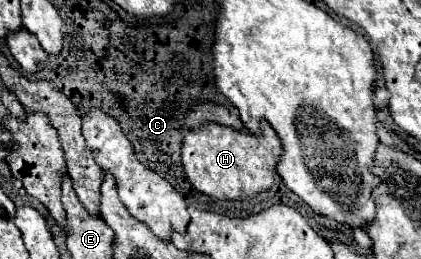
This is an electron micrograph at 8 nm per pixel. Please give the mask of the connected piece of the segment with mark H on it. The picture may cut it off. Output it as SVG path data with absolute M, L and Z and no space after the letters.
M203 124L199 130L191 130L181 148L181 162L193 188L213 200L251 200L257 194L271 188L275 180L277 162L281 156L281 142L269 124L261 124L263 136L241 134L221 124Z

